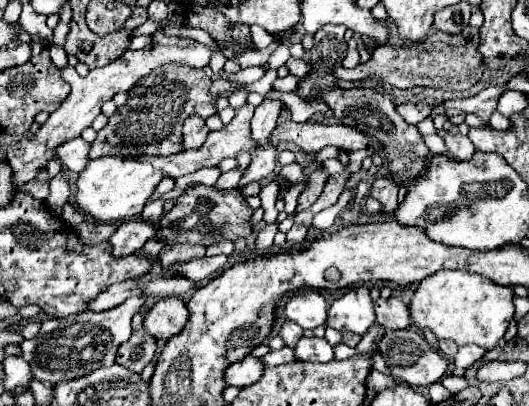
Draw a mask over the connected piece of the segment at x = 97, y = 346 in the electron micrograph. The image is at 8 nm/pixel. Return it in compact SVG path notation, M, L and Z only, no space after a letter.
M129 297L119 307L109 311L85 311L79 315L69 315L65 319L45 319L37 337L23 341L23 359L31 365L33 375L43 383L59 383L67 379L83 377L97 367L109 367L115 363L115 353L121 343L131 337L131 319L145 305L147 297Z

